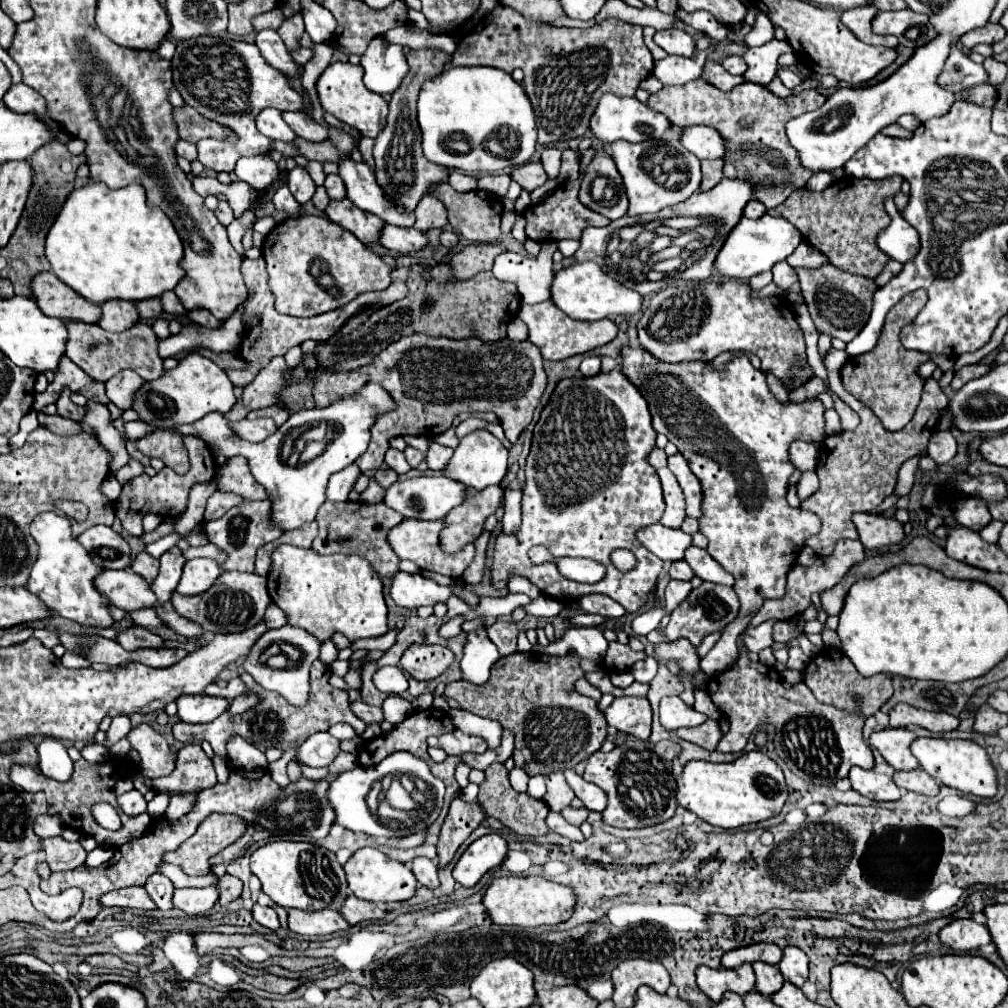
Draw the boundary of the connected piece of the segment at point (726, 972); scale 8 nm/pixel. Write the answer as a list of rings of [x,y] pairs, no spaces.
[[[706,965],[696,969],[696,983],[700,991],[718,1003],[724,991],[734,991],[744,995],[754,989],[754,971],[750,965],[740,965],[740,969],[710,969]]]

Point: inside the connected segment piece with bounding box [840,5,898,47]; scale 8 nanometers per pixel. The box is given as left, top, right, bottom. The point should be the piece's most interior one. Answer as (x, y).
(858, 19)

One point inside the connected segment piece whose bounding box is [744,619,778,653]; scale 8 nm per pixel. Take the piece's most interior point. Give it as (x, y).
(760, 637)

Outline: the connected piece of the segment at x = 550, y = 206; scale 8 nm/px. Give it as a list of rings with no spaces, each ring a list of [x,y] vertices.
[[[580,177],[576,181],[566,181],[560,183],[558,189],[542,203],[530,205],[524,211],[524,219],[526,219],[526,235],[534,241],[560,241],[560,239],[580,239],[582,229],[596,225],[596,227],[604,227],[610,223],[608,217],[598,215],[596,211],[588,209],[586,205],[582,205],[578,201],[578,191],[580,191]]]

